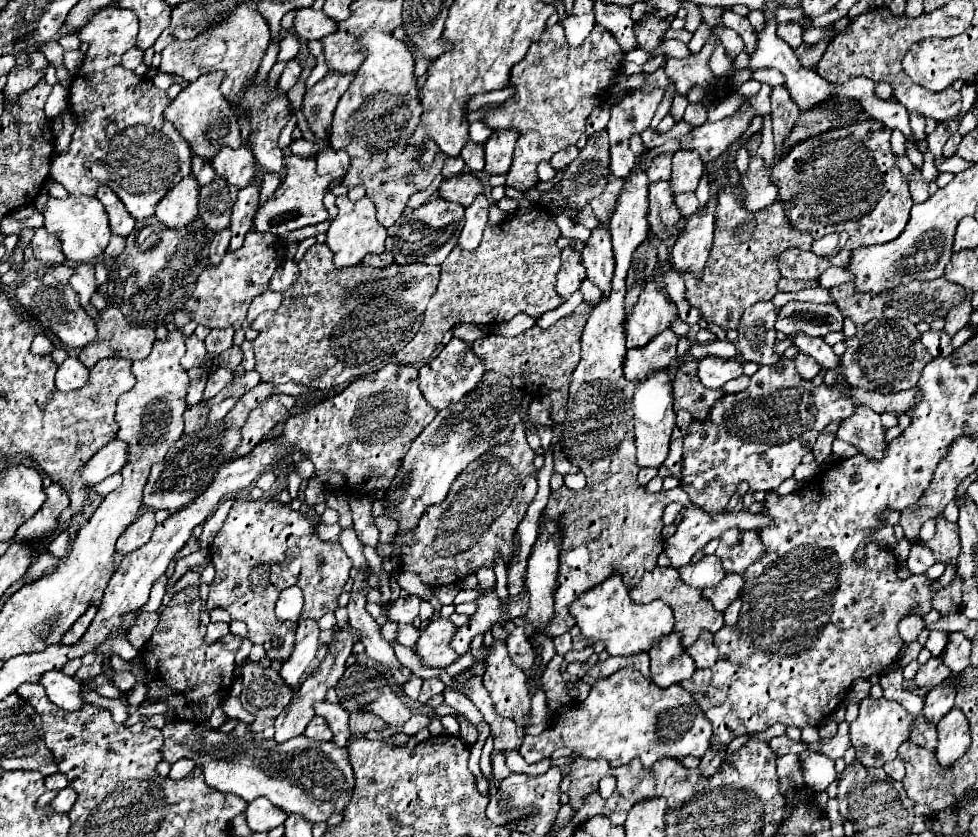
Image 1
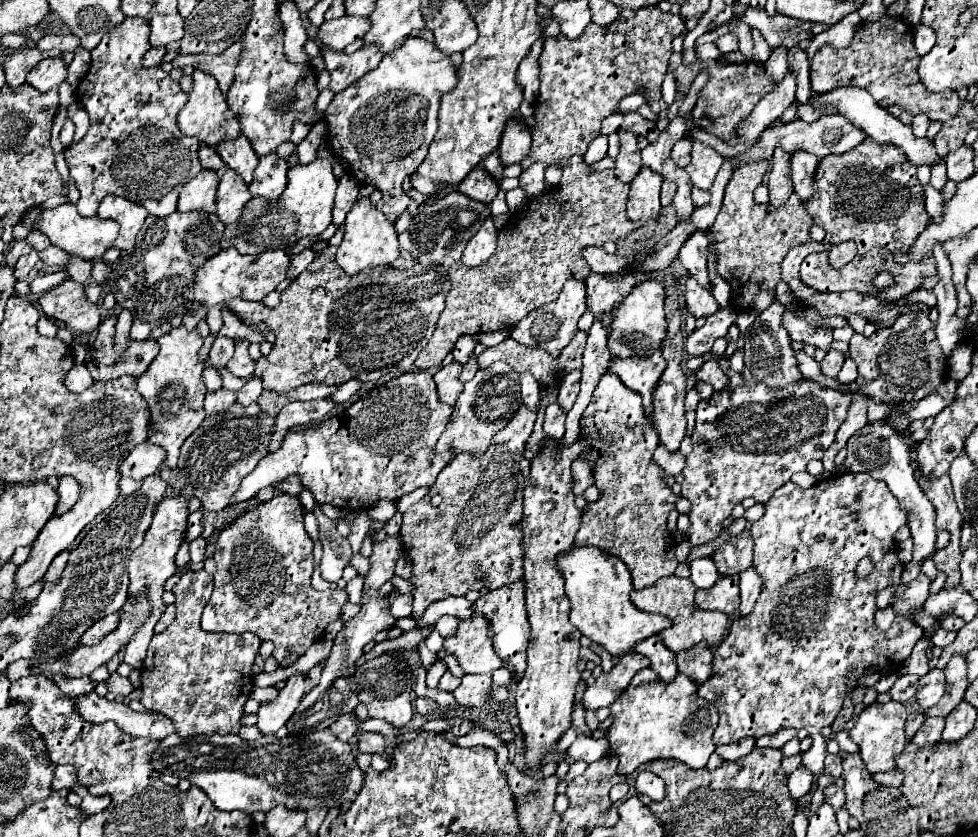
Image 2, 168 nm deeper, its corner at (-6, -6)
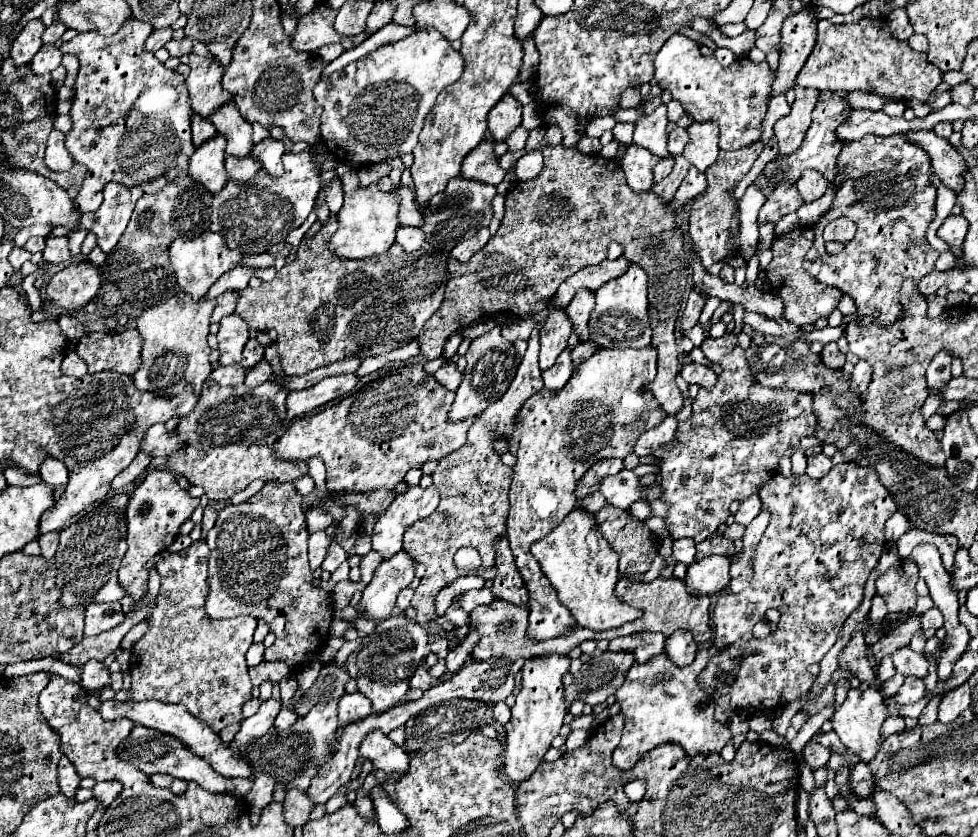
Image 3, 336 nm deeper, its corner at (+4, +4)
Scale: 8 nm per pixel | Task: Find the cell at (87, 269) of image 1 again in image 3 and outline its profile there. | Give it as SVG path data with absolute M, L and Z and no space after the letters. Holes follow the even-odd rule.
M46 237L46 249L44 249L44 261L46 263L64 263L68 261L70 249L68 249L68 237Z

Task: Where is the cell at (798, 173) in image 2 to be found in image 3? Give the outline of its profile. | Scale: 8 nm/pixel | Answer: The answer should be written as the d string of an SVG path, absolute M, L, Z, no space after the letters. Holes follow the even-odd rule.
M808 169L808 171L796 181L796 189L800 191L804 203L812 203L812 201L820 199L820 197L824 195L826 187L828 187L826 177L822 177L818 171L812 171L812 169Z

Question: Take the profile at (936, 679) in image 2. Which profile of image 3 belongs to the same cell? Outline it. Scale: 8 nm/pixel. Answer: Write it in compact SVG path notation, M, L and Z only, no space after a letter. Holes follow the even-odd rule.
M908 677L908 679L902 683L902 687L898 689L898 693L896 693L894 699L896 699L898 705L916 703L916 701L920 701L920 699L924 697L924 691L926 691L924 681L918 681L916 677Z

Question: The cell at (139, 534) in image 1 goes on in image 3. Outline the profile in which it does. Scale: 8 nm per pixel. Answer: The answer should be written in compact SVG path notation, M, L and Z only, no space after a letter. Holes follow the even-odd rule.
M166 469L150 471L146 475L146 479L130 495L130 501L126 505L128 551L120 563L118 579L136 601L140 601L146 593L146 585L148 585L146 563L152 557L156 557L158 553L168 549L168 545L176 539L180 525L190 519L190 515L198 503L200 503L200 499L194 499L184 489L180 489L174 475Z

